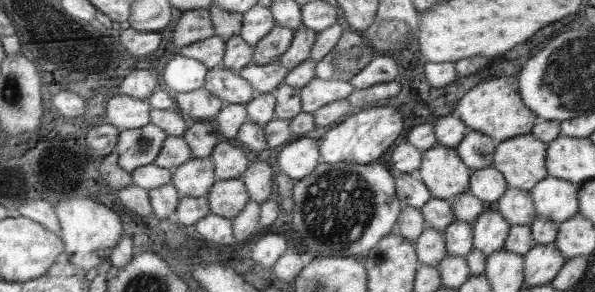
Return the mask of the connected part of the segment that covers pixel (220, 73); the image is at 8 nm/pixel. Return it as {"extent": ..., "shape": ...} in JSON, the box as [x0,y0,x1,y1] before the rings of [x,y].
{"extent":[202,65,258,104],"shape":[[[215,65],[207,70],[202,87],[226,103],[245,104],[258,95],[258,91],[243,77],[221,65]]]}

